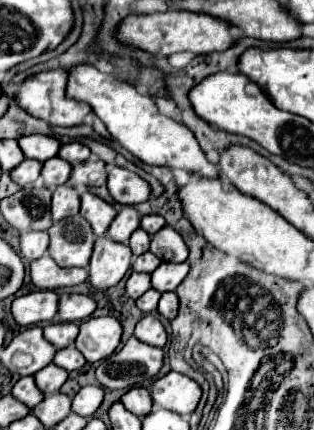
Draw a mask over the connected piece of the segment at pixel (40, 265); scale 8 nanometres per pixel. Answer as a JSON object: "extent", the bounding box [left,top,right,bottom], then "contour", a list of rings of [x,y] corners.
{"extent":[31,255,87,289],"contour":[[[43,255],[31,261],[31,281],[39,289],[59,289],[59,287],[73,287],[87,281],[87,269],[59,267],[49,255]]]}

